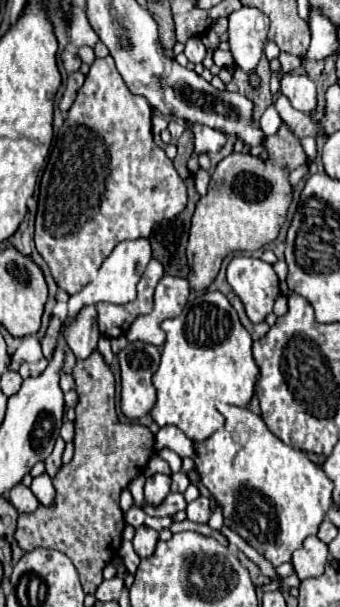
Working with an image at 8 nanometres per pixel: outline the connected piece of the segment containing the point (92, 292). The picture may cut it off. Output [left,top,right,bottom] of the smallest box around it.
[68,237,152,317]

